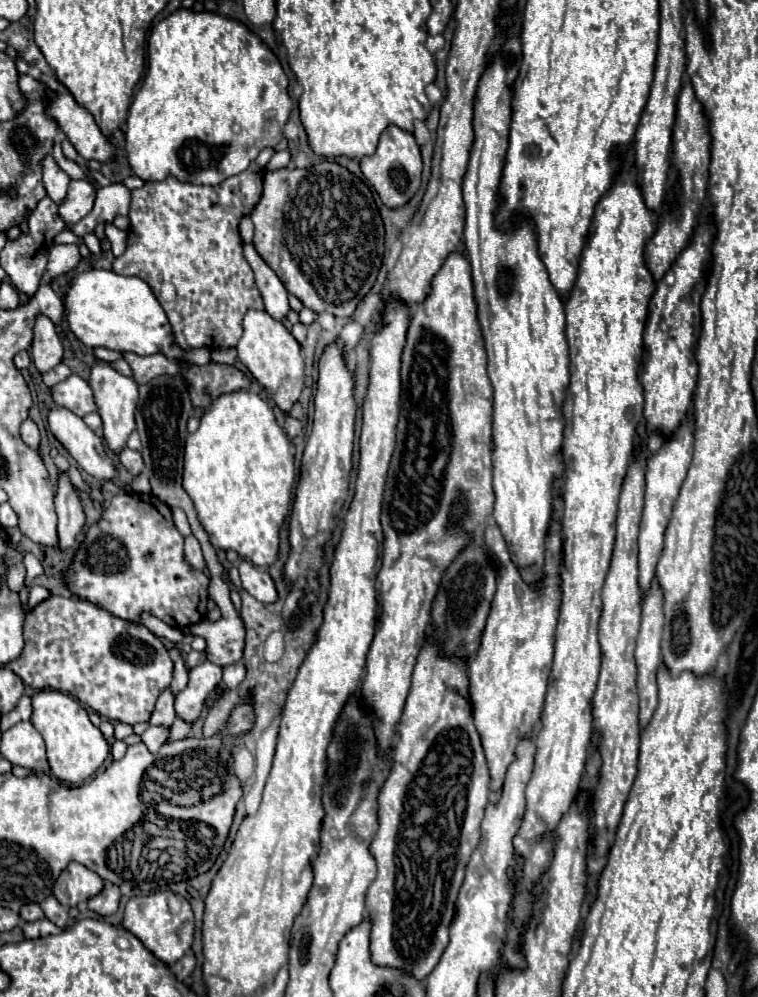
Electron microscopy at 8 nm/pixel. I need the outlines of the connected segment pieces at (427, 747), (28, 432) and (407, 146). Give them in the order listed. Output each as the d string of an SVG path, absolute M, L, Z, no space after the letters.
M428 642L422 646L418 662L414 666L414 674L412 674L410 694L408 694L402 718L398 722L398 744L392 750L392 768L390 768L390 774L378 792L378 832L370 844L370 854L376 860L378 872L376 872L376 878L366 892L366 910L368 910L370 924L372 924L372 928L370 928L370 958L376 966L388 966L388 968L402 970L404 974L408 974L416 980L424 980L434 970L444 948L448 946L448 928L450 928L450 922L454 918L458 890L464 882L466 864L480 842L480 824L484 818L484 808L488 804L490 774L486 768L486 758L484 758L484 750L480 744L480 736L478 736L474 720L472 720L472 708L468 702L468 670L466 668L468 666L456 666L456 662L448 662L448 658L436 658L436 650L432 650L432 646L428 646Z
M30 418L22 424L20 434L22 434L22 440L24 440L26 444L30 444L32 448L38 448L38 444L40 444L40 432L38 432L38 426L36 426Z
M388 126L388 130L382 132L376 152L372 156L368 156L368 158L362 158L360 168L362 168L362 174L366 176L366 180L374 186L380 200L388 208L404 206L418 192L420 182L422 182L420 148L418 148L418 144L416 144L416 140L414 140L414 136L410 132L400 130L396 126Z

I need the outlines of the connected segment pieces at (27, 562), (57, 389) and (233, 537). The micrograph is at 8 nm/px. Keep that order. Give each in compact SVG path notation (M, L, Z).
M26 553L24 555L24 565L26 570L28 570L28 574L26 574L26 582L30 584L30 580L34 580L36 576L40 576L42 574L42 566L40 566L40 562L35 556L32 556L31 553Z
M70 374L66 380L54 384L50 388L50 396L56 404L74 412L76 416L86 416L90 412L96 412L96 404L88 382L76 374Z
M236 390L218 396L200 418L200 428L188 434L184 444L182 488L192 498L198 520L216 550L236 550L254 566L270 566L278 558L278 530L292 506L292 484L296 478L290 440L276 424L274 410L258 394Z

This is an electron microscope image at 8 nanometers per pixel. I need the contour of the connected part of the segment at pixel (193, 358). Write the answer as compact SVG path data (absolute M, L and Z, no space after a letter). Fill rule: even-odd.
M199 348L196 350L184 351L185 359L189 362L202 366L206 365L211 361L211 350L208 348Z

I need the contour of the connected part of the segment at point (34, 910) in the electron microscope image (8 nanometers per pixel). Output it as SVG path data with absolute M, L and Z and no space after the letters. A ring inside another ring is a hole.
M24 904L20 908L20 916L24 922L34 922L34 920L42 920L44 918L44 912L40 910L38 904Z

